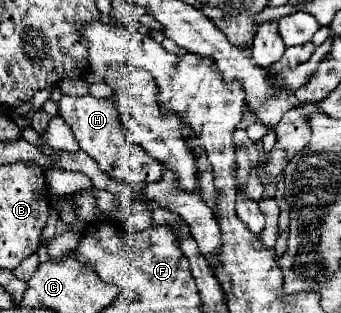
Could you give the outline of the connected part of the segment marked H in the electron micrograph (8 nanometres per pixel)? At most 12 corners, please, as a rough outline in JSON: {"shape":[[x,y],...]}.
{"shape":[[64,94],[58,114],[112,178],[160,180],[114,100]]}

